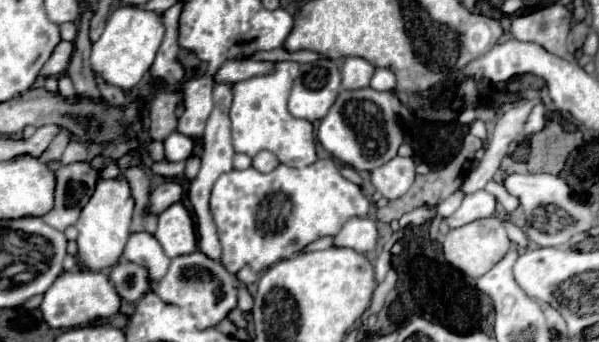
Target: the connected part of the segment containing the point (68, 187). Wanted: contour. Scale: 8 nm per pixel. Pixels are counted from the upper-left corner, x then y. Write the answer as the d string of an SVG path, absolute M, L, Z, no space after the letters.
M125 137L118 141L113 147L113 153L109 155L111 163L107 167L103 167L103 169L93 169L91 163L87 163L87 161L85 163L71 163L67 167L61 167L61 163L57 163L57 161L49 163L49 167L57 173L57 191L55 191L55 207L53 207L51 213L47 213L43 217L43 221L49 223L55 229L65 229L69 225L75 225L77 219L79 219L79 213L83 209L83 203L87 203L91 199L93 191L95 191L97 179L117 179L117 177L121 177L123 171L117 165L117 159L127 151L137 147L140 147L140 142L135 137Z

